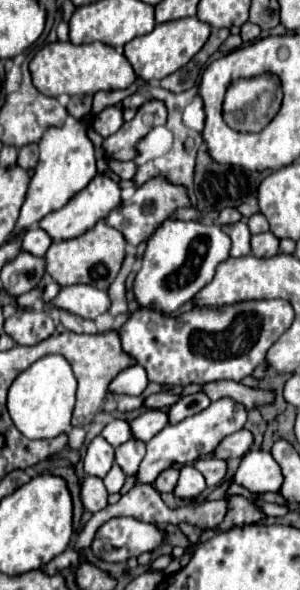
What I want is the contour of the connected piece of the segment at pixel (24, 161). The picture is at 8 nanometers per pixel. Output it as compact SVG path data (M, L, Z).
M27 144L27 146L19 148L17 164L19 164L21 168L25 168L25 170L31 170L31 168L35 168L37 158L39 158L39 148L37 148L37 144Z

